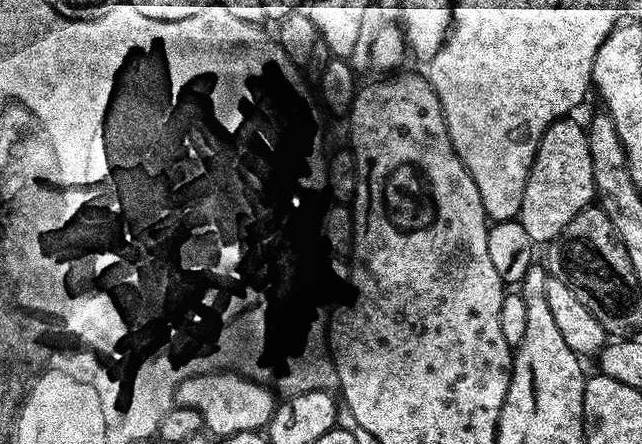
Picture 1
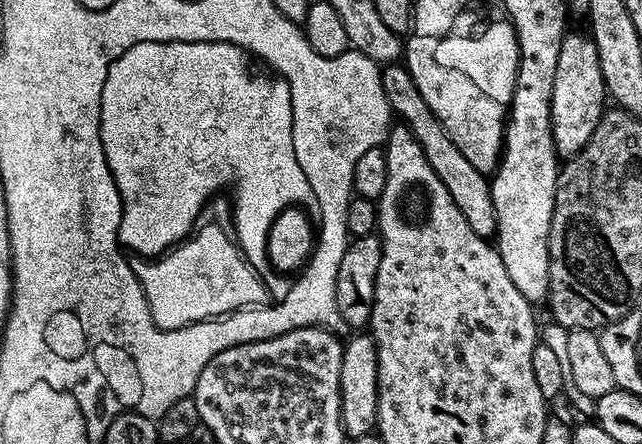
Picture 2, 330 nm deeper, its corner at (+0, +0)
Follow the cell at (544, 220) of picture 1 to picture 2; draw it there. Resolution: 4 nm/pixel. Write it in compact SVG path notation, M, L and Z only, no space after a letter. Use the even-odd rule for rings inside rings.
M565 31L562 46L558 50L558 67L554 70L554 94L550 102L552 115L552 137L556 147L556 155L567 158L578 154L586 142L590 142L590 134L598 126L606 111L606 91L603 82L598 48L587 31Z

